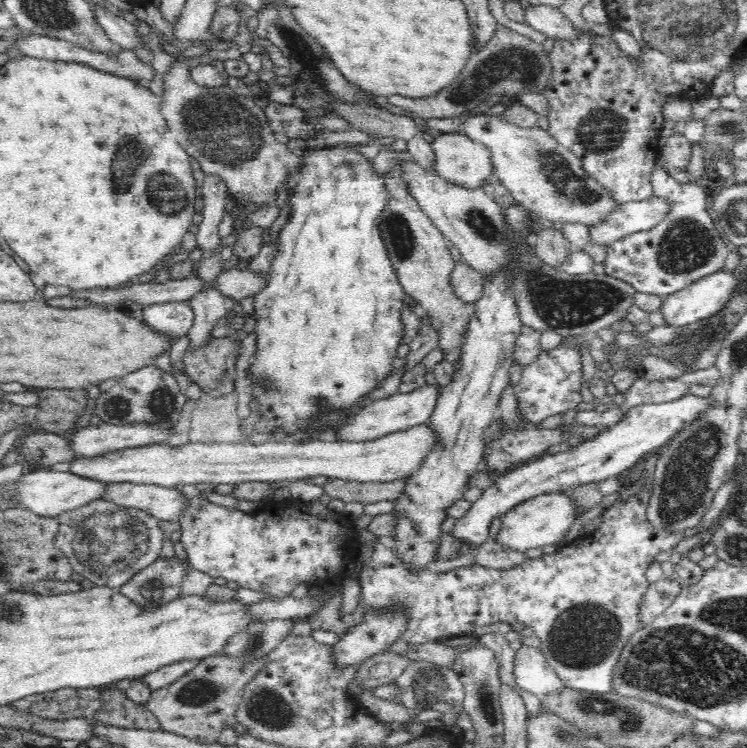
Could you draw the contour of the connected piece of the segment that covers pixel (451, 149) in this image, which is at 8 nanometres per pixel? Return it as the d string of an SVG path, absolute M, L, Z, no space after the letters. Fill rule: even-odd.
M444 133L432 143L438 166L436 174L442 175L449 181L454 182L468 190L482 189L482 186L494 175L494 154L486 144L475 142L472 138L459 133Z

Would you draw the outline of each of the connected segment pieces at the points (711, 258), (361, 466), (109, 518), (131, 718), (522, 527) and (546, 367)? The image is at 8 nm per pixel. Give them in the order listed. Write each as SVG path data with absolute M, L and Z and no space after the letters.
M657 154L650 177L651 187L654 195L674 199L674 211L664 223L651 230L633 232L609 242L604 264L606 274L630 281L638 292L666 297L720 271L730 256L730 250L706 208L708 194L695 184L678 184L668 165L662 162L662 155Z
M430 423L417 424L410 428L389 432L374 440L345 441L324 440L316 438L308 442L294 440L268 440L264 444L250 442L189 442L181 446L171 447L168 444L154 444L142 448L126 448L116 452L107 452L96 456L79 456L70 463L69 473L98 484L117 482L135 482L138 484L154 484L171 488L177 485L196 484L242 484L243 482L300 482L314 476L324 476L330 481L386 484L396 480L407 480L420 470L428 456L442 446L442 435Z
M99 498L58 516L60 519L60 532L56 536L56 544L67 554L75 572L83 578L92 581L97 586L106 586L118 590L134 574L154 564L162 554L162 540L164 532L158 526L158 519L150 513L134 508L118 508L113 504L103 502Z
M101 690L101 694L109 700L109 704L96 714L96 718L104 723L112 723L122 727L164 731L162 721L147 710L147 707L136 705L124 697L124 691Z
M572 491L542 493L521 502L503 516L500 532L495 540L524 553L531 549L542 549L544 546L562 542L570 534L570 530L578 524L578 520L582 520L590 510L586 506L578 506Z
M560 344L554 350L543 352L536 364L524 368L519 384L513 387L522 418L529 424L538 425L550 416L563 415L567 410L578 406L578 403L582 401L580 396L581 367L581 356Z

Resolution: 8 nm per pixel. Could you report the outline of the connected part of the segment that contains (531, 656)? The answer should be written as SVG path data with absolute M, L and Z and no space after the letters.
M522 644L515 652L511 671L516 686L533 695L541 697L564 687L540 647Z

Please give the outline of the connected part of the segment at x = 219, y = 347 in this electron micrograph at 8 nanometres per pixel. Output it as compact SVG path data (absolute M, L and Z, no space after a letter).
M219 337L198 355L184 356L187 374L212 398L224 398L236 391L238 356L242 354L242 338Z

